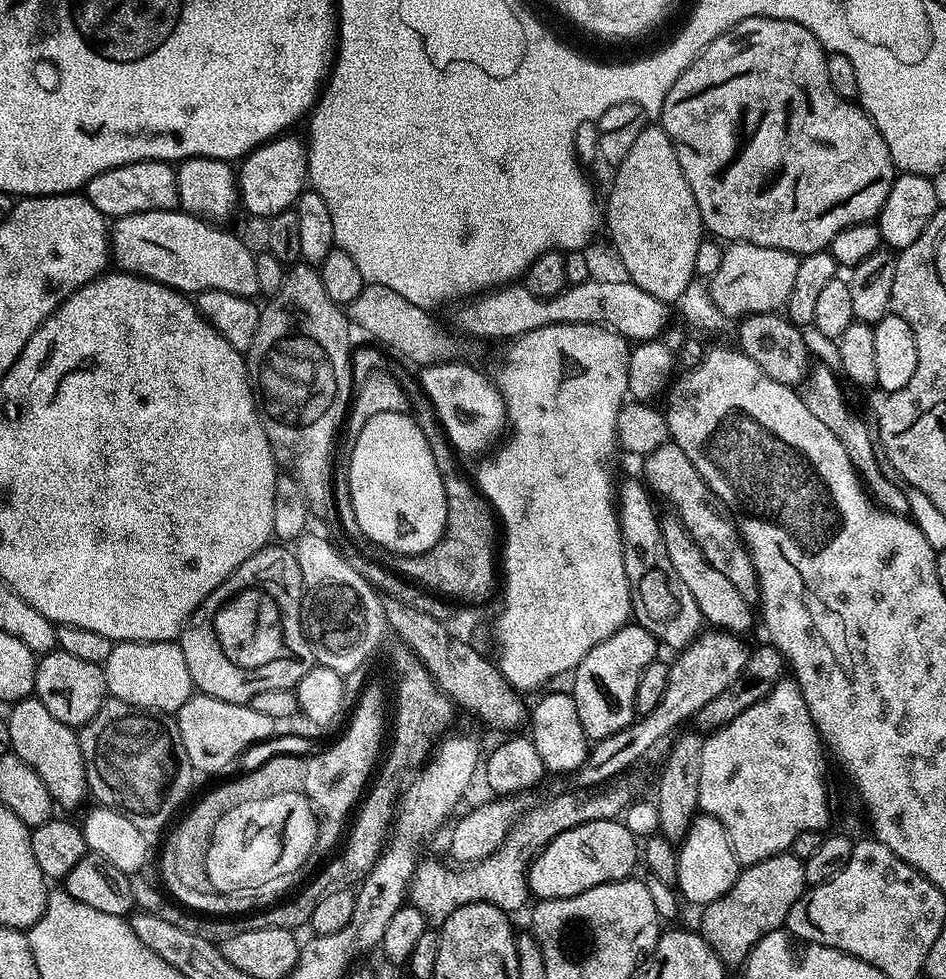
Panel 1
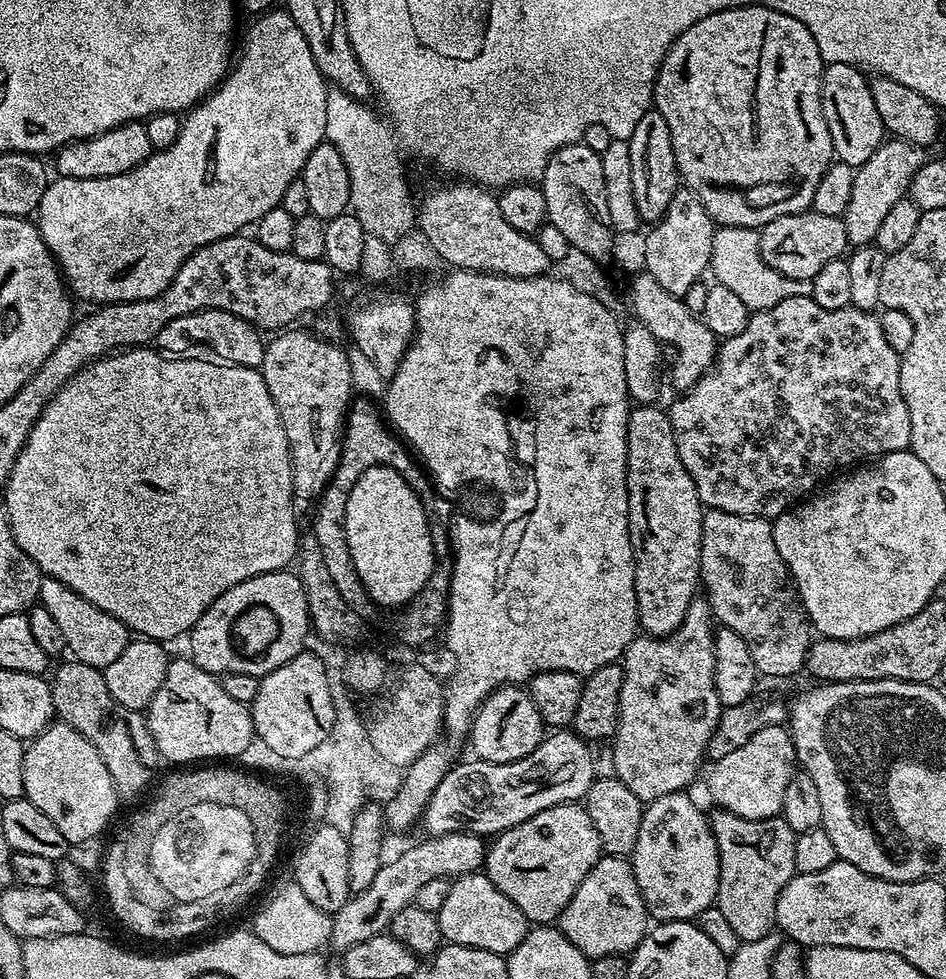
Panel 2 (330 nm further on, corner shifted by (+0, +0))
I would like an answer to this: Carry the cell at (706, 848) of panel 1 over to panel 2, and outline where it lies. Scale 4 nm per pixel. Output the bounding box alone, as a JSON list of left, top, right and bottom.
[630,791,720,921]

